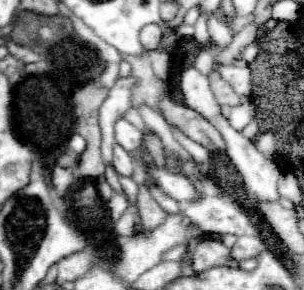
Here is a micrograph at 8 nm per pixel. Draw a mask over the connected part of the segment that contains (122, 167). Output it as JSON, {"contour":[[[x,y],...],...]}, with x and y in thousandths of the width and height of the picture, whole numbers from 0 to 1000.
{"contour":[[[375,503],[375,579],[395,607],[434,607],[441,572],[434,572],[434,545],[428,531],[401,510],[401,503]]]}

